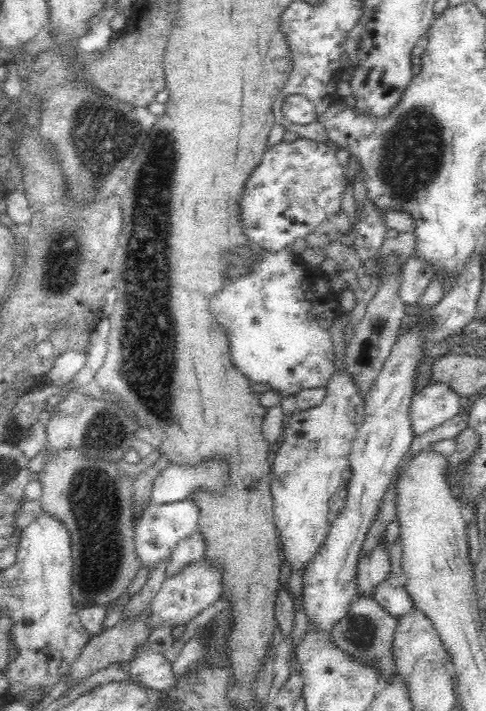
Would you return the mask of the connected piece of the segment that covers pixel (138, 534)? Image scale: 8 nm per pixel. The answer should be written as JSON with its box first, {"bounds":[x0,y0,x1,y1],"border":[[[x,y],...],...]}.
{"bounds":[134,499,200,570],"border":[[[186,499],[170,504],[152,503],[135,526],[134,545],[139,558],[140,566],[147,566],[149,570],[170,555],[180,540],[186,538],[198,529],[200,522],[200,507],[194,499]]]}

